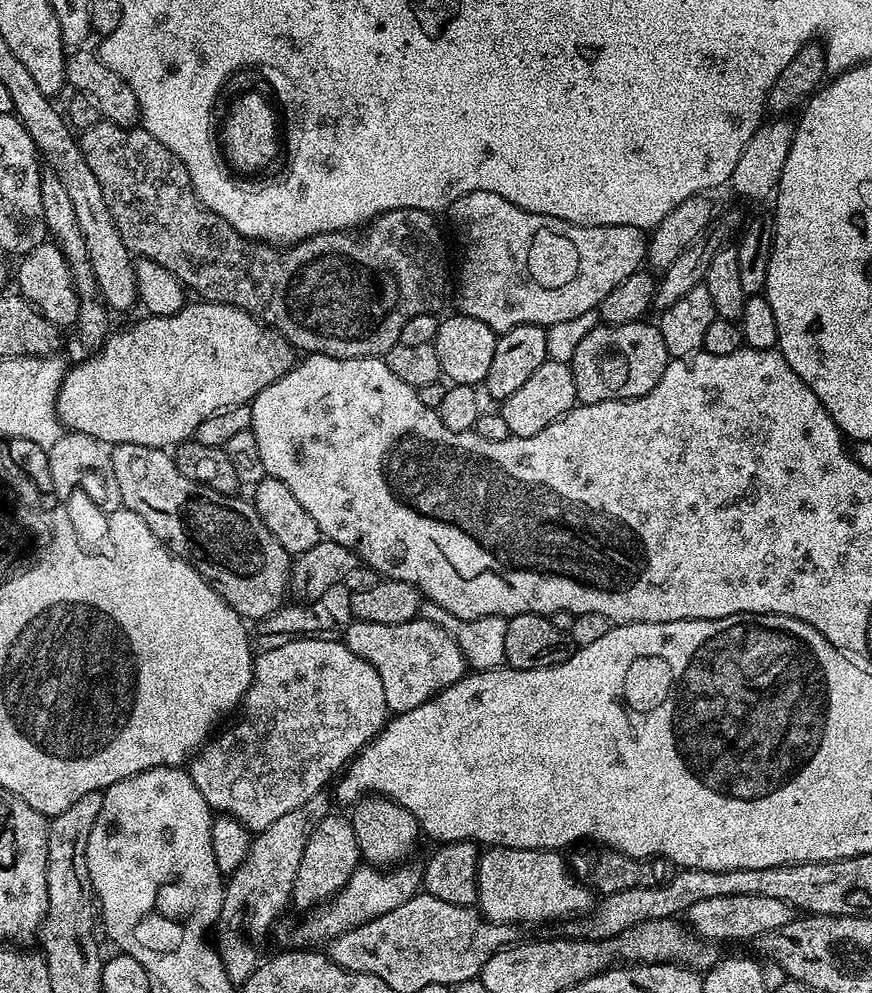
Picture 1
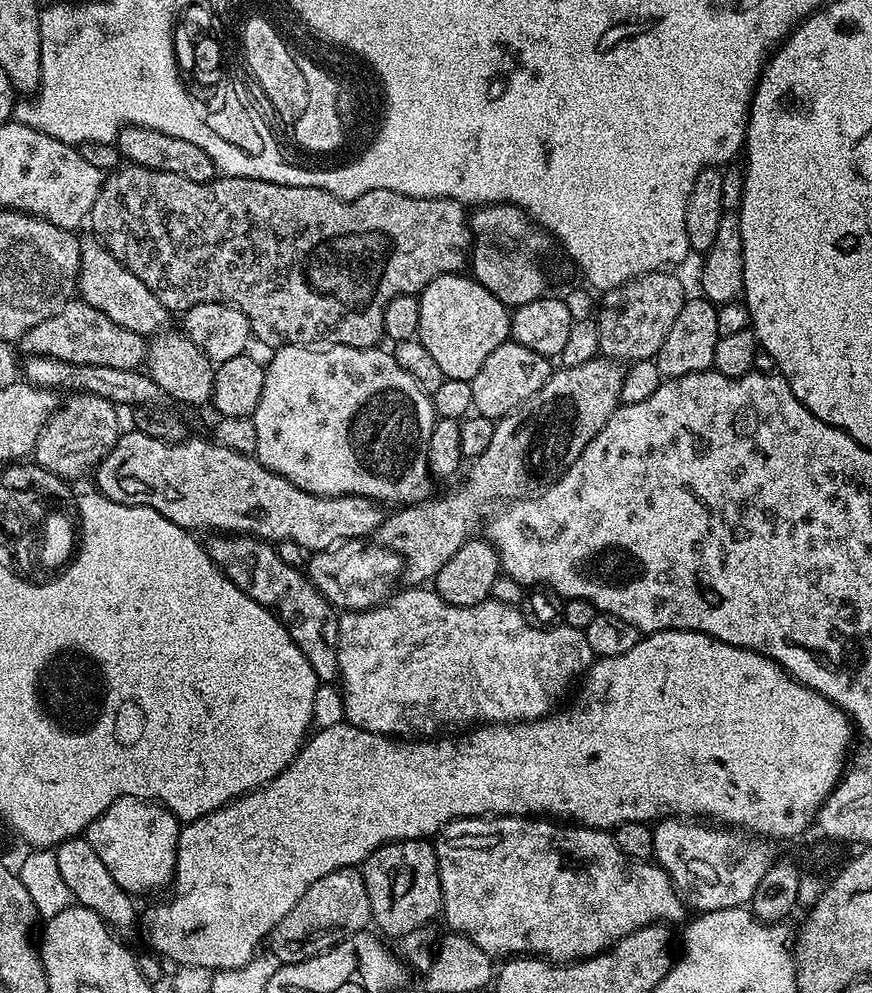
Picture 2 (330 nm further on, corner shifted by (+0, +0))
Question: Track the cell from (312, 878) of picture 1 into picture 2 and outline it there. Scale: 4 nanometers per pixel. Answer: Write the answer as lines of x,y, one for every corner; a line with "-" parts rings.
359,867
334,868
330,874
317,876
315,882
308,885
305,892
300,893
298,906
294,906
290,910
290,914
286,914
282,918
282,922
278,922
274,926
274,930
270,934
270,950
280,959
281,964
297,964
323,952
329,952
334,945
341,944
346,937
365,931
369,927
371,919
370,898
366,894
363,871

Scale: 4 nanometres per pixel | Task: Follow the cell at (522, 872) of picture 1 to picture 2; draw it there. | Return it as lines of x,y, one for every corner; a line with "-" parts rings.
472,814
467,818
450,820
439,829
434,840
436,857
438,857
438,874
442,886
442,920
449,924
453,933
470,938
474,946
482,946
486,954
493,958
511,958
514,956
539,956
553,962
575,962
589,960
599,952
607,952
619,940
634,934
634,930
645,928
661,922
683,921
686,905
676,892
672,879
667,876
655,862
632,860
622,850
618,850
616,837
611,831
599,828
577,826
572,822
555,824
552,818
533,818
528,814
492,814
485,818
480,814

